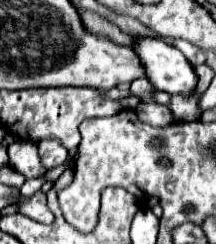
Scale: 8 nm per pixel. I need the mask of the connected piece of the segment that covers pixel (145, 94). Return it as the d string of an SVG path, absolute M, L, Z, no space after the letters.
M137 78L131 82L131 92L135 96L143 98L143 102L151 102L151 90L153 90L153 86L147 78Z

